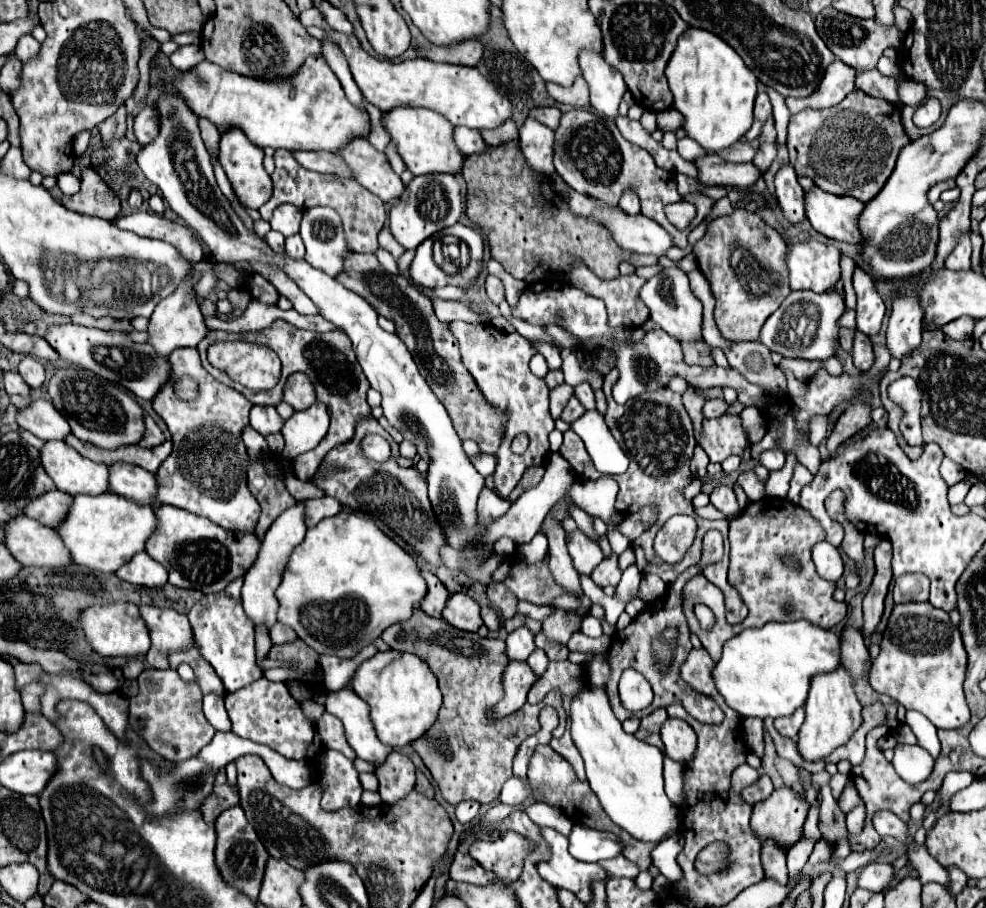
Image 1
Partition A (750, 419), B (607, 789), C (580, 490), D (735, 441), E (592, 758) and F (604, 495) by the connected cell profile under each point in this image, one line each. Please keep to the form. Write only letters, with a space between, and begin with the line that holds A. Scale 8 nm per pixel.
A
B E
C F
D

